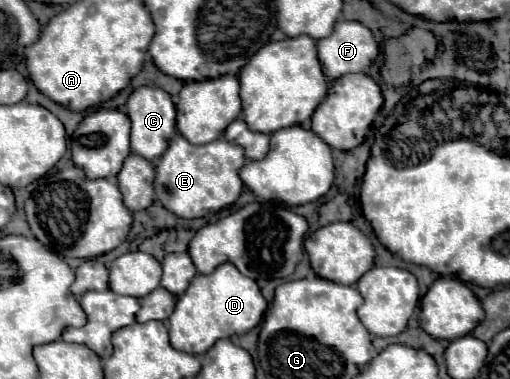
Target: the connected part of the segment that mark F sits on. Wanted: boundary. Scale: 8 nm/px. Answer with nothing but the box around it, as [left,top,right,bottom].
[316,21,378,79]

